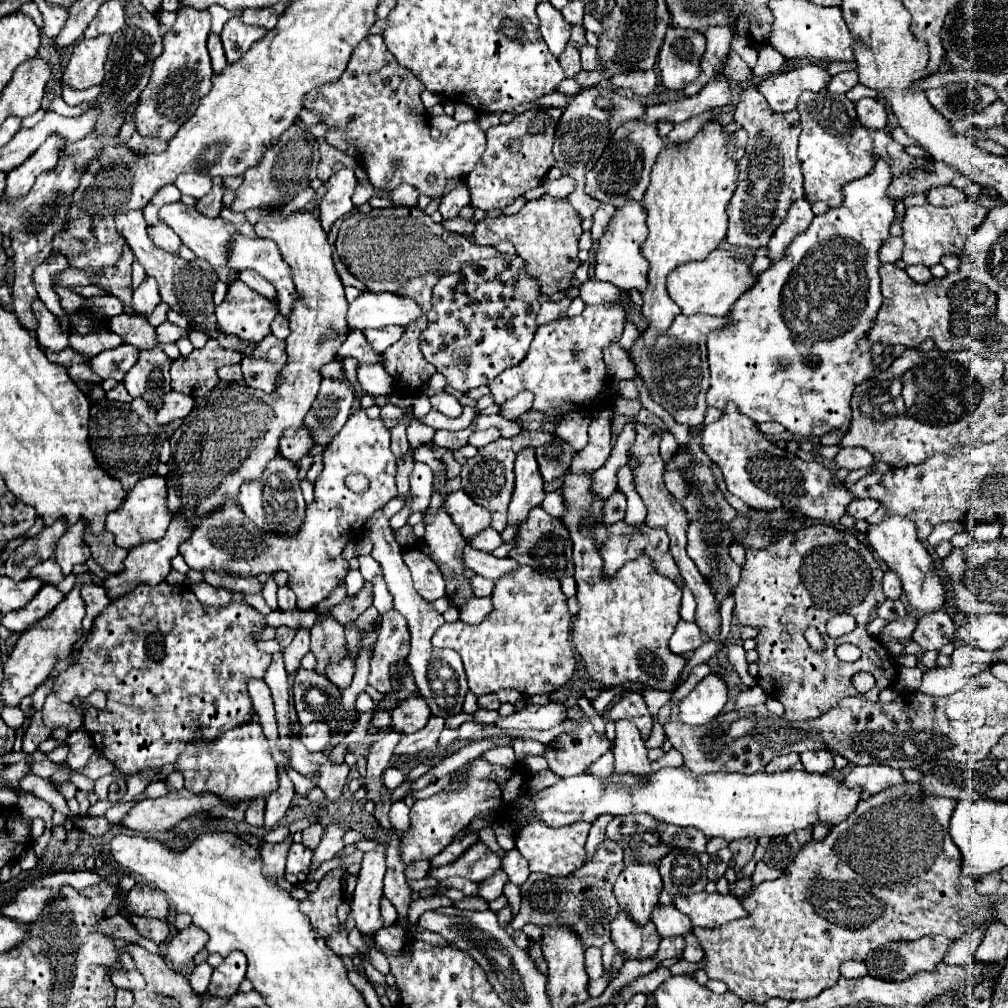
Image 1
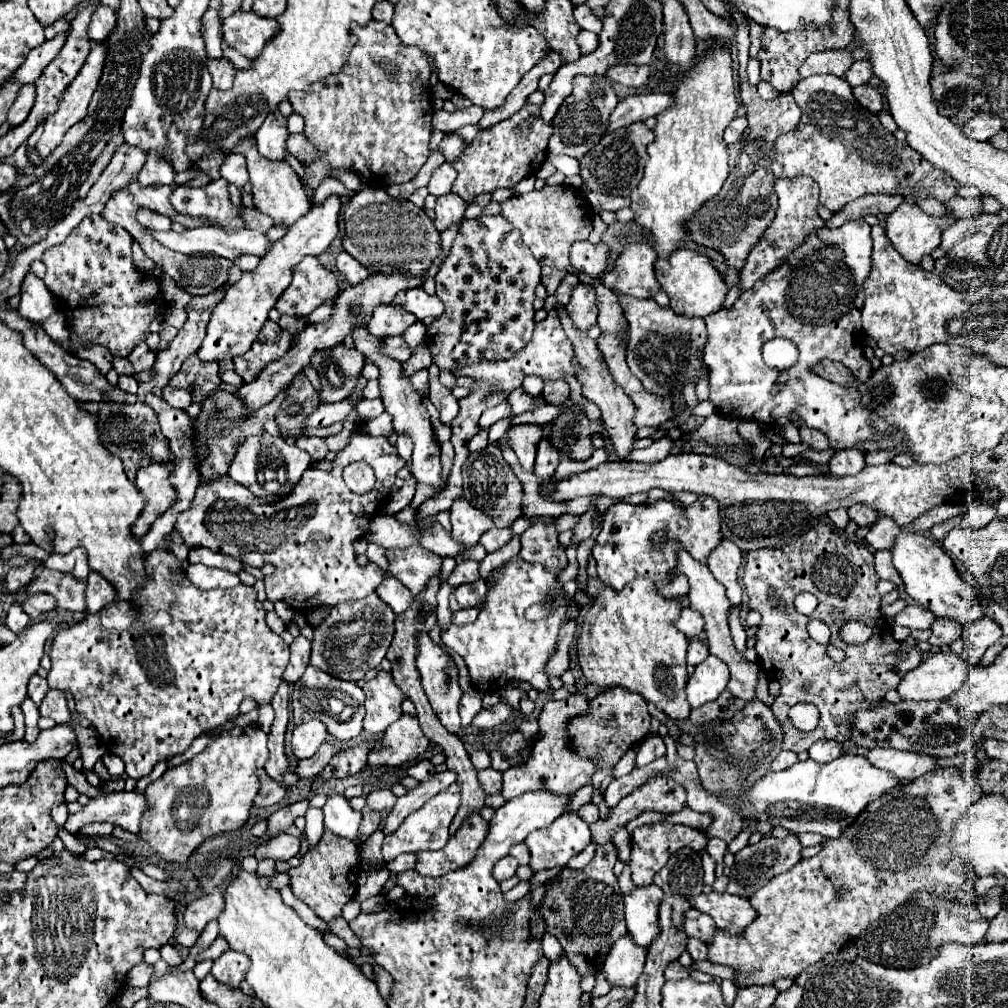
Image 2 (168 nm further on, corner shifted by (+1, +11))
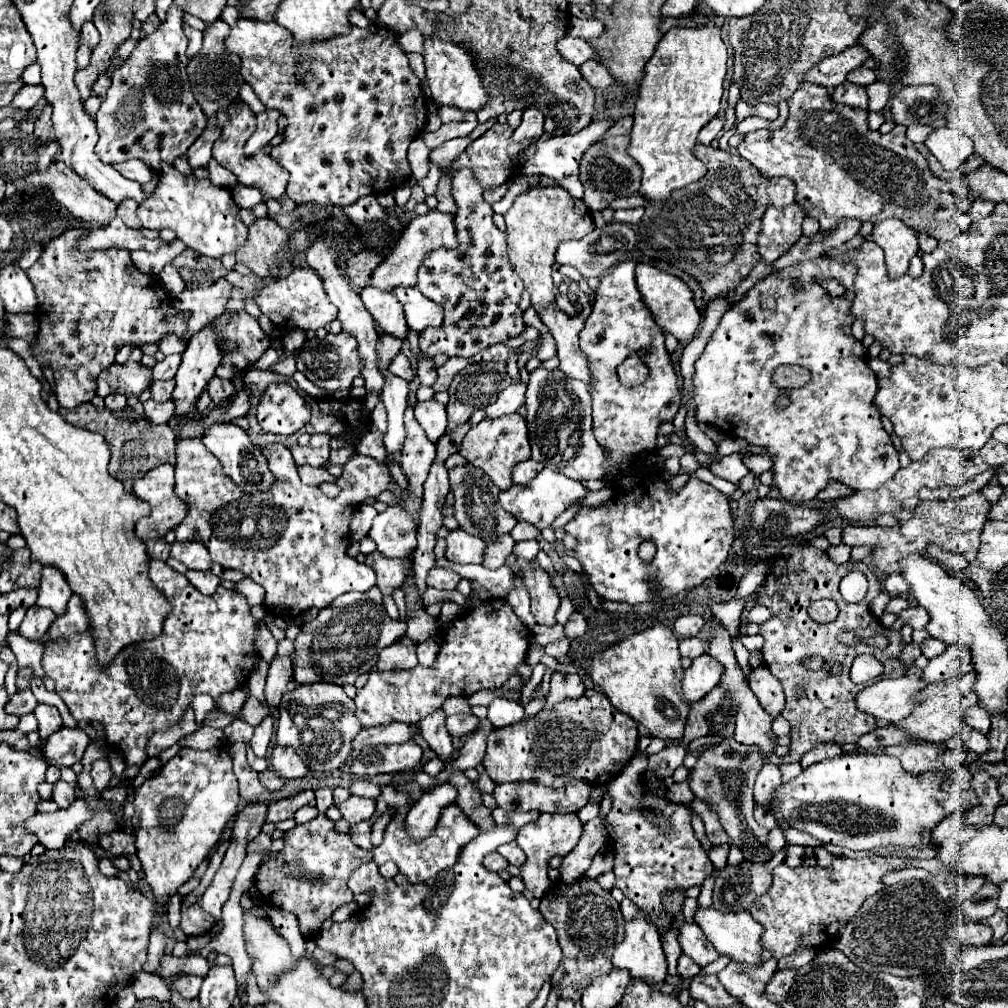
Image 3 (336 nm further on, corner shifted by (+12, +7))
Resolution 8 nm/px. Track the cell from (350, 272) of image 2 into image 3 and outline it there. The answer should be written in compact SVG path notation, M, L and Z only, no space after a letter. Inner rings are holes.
M358 252L348 260L346 266L346 276L350 278L350 282L358 288L366 288L368 280L372 276L372 272L376 270L376 266L380 264L380 256L376 256L376 252Z

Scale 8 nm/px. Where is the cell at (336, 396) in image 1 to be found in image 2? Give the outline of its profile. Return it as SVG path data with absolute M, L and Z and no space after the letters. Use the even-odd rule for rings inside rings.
M341 344L331 350L315 352L311 362L319 372L319 400L341 402L353 392L357 376L365 364L365 356L355 350L347 350Z

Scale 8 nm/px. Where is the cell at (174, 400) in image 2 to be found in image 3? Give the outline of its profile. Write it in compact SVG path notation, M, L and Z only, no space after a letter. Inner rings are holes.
M150 398L150 400L144 402L144 414L146 414L146 420L154 426L156 424L166 424L174 414L174 406L172 406L170 400L168 402L154 402Z

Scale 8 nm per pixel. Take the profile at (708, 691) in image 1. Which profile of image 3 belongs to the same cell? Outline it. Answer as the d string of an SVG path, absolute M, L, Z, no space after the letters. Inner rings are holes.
M702 654L700 658L692 660L692 666L684 672L682 680L682 692L684 698L692 704L696 700L702 700L718 682L720 676L724 674L724 668L712 660L712 656Z

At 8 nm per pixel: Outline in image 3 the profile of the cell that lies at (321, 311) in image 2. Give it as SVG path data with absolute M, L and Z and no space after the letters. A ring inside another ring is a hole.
M288 330L288 332L284 332L282 344L284 344L284 348L288 348L288 354L292 354L304 342L306 342L306 332L304 330Z

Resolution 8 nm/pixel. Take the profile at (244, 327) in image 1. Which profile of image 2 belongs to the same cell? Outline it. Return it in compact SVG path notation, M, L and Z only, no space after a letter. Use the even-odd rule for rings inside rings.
M331 194L321 204L313 204L309 214L299 218L291 226L291 230L279 242L275 242L271 252L259 262L259 266L253 272L245 272L239 282L227 288L225 298L213 308L213 316L207 324L207 336L199 348L201 360L219 362L223 358L235 358L251 348L255 336L269 318L269 310L275 306L283 290L291 284L293 264L301 262L303 256L323 254L337 236L339 210L341 210L341 198L337 194Z

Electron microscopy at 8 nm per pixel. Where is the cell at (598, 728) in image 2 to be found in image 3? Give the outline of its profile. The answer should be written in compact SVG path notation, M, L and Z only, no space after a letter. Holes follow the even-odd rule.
M586 690L582 698L576 700L562 700L556 704L556 708L540 710L536 716L526 718L518 724L496 728L488 736L486 756L484 756L484 768L488 776L496 782L534 782L544 784L550 788L566 788L572 780L588 780L592 786L606 786L624 764L638 752L638 730L636 722L618 712L610 700L598 692L598 690Z

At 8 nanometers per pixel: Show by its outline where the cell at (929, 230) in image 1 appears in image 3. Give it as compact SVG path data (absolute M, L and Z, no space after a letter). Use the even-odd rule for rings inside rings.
M884 220L878 222L872 230L870 238L884 250L884 262L890 278L904 276L908 270L908 262L918 252L918 236L912 228L902 224L900 220Z

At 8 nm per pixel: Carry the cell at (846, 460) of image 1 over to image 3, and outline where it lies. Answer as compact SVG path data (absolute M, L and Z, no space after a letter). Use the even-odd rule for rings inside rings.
M830 482L824 490L820 490L818 492L818 500L836 500L836 498L840 498L840 496L848 496L852 490L846 486L846 484L840 484L840 482Z

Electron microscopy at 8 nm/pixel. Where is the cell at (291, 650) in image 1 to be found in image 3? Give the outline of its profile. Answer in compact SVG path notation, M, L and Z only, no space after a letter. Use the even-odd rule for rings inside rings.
M284 656L284 658L274 658L272 664L270 664L268 678L266 678L266 690L264 690L266 702L270 706L278 706L282 696L296 688L296 684L288 676L288 672L292 672L290 662L292 662L290 656Z

